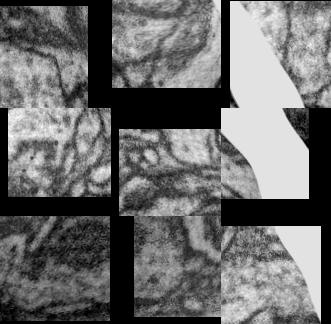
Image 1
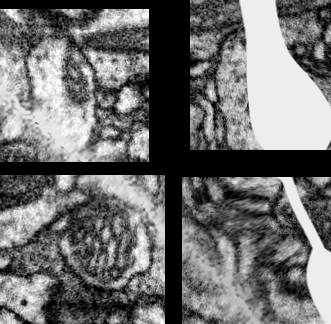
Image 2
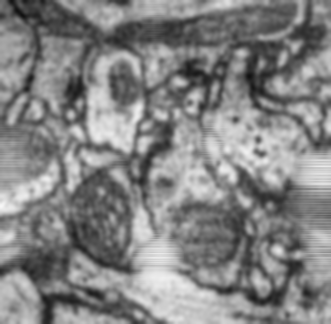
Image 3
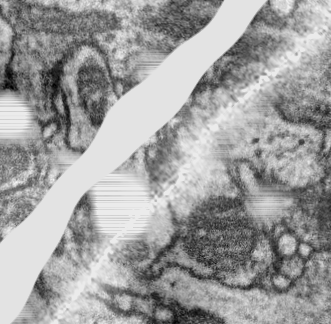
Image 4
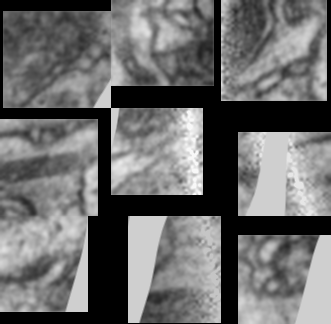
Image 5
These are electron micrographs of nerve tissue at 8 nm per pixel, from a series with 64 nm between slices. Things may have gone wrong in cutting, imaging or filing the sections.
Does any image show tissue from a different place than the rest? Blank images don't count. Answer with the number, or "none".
none

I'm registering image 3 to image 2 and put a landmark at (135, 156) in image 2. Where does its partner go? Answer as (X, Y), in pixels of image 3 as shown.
(181, 147)

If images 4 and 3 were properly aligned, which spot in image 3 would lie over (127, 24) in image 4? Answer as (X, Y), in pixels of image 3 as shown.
(162, 36)

